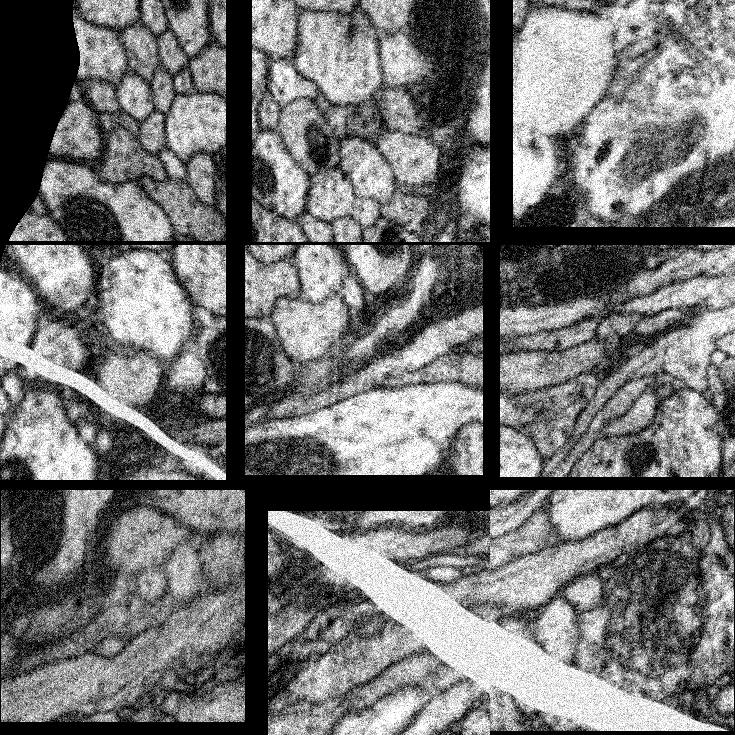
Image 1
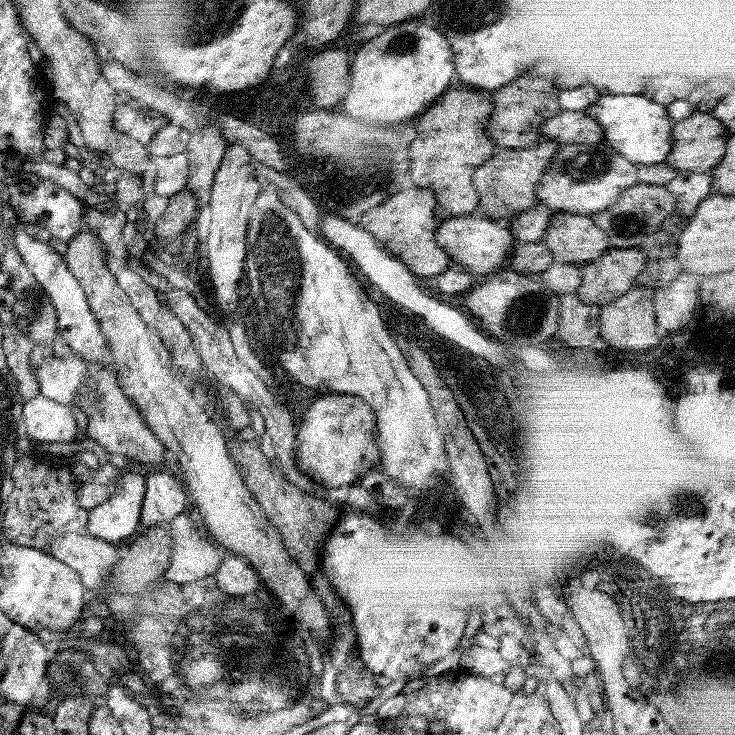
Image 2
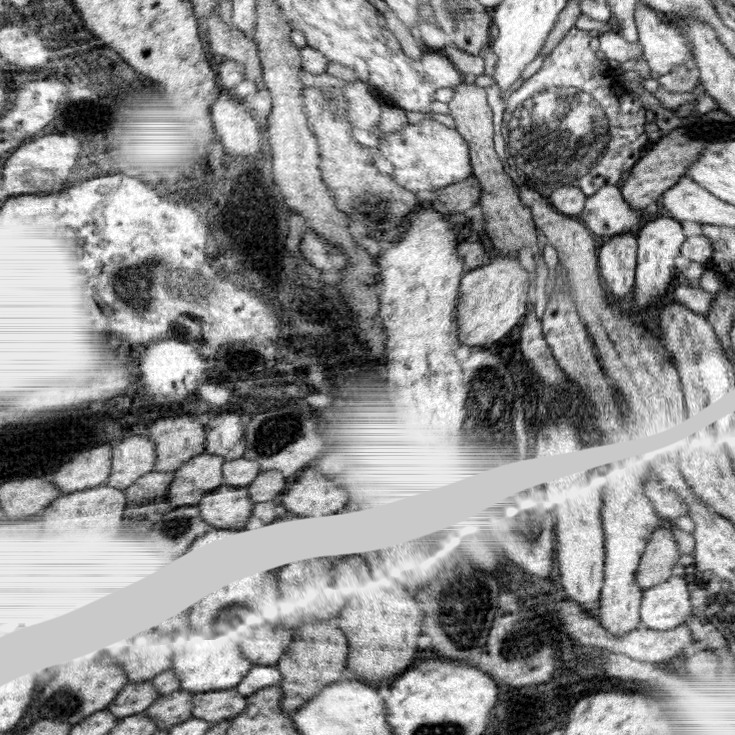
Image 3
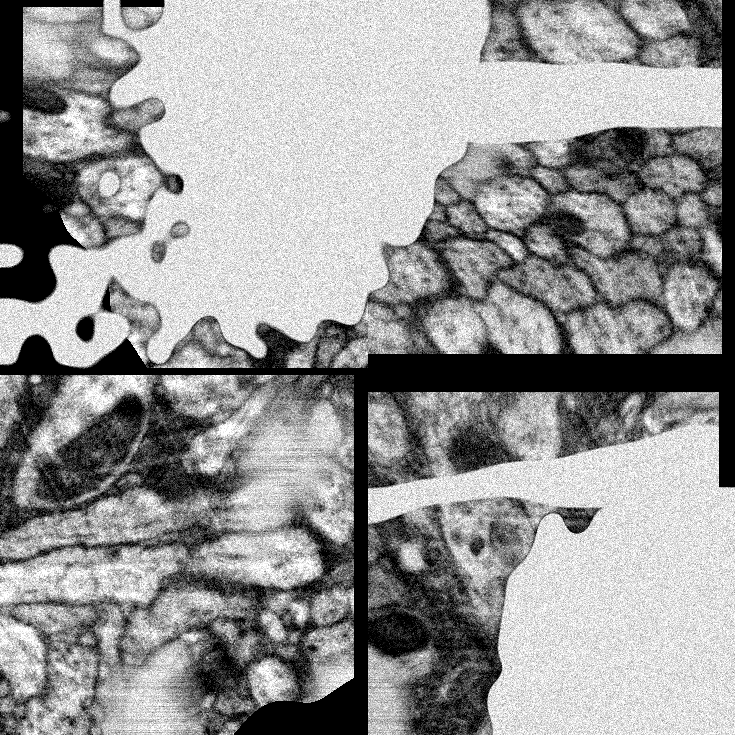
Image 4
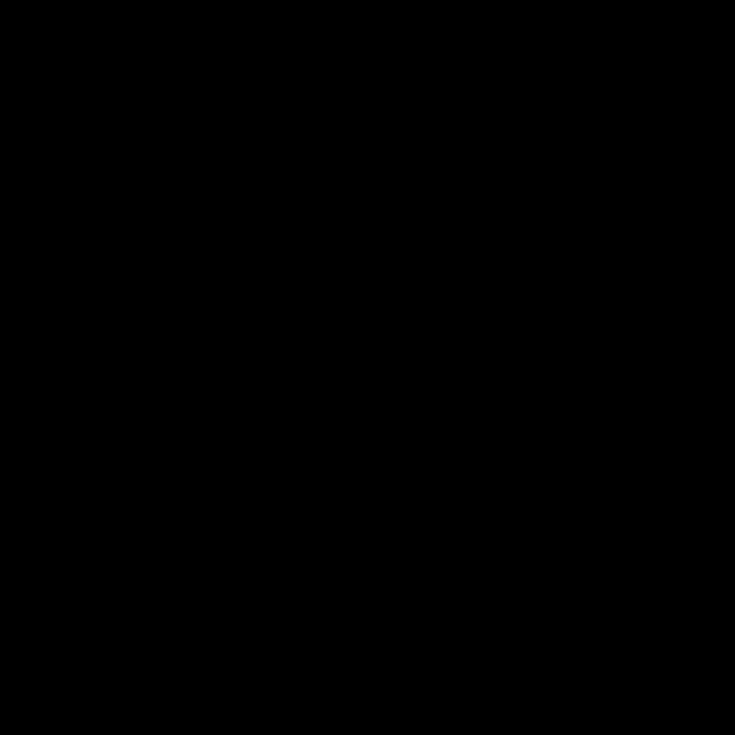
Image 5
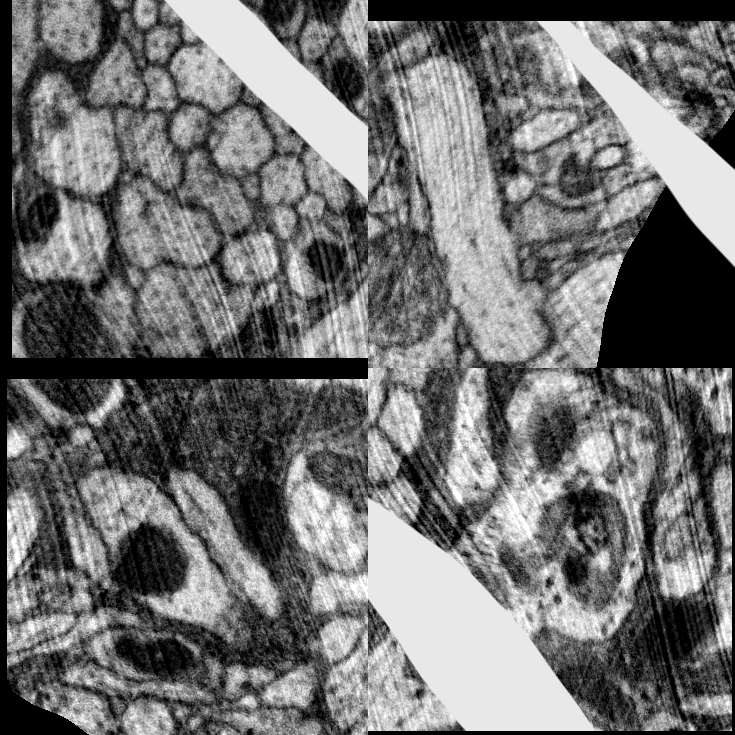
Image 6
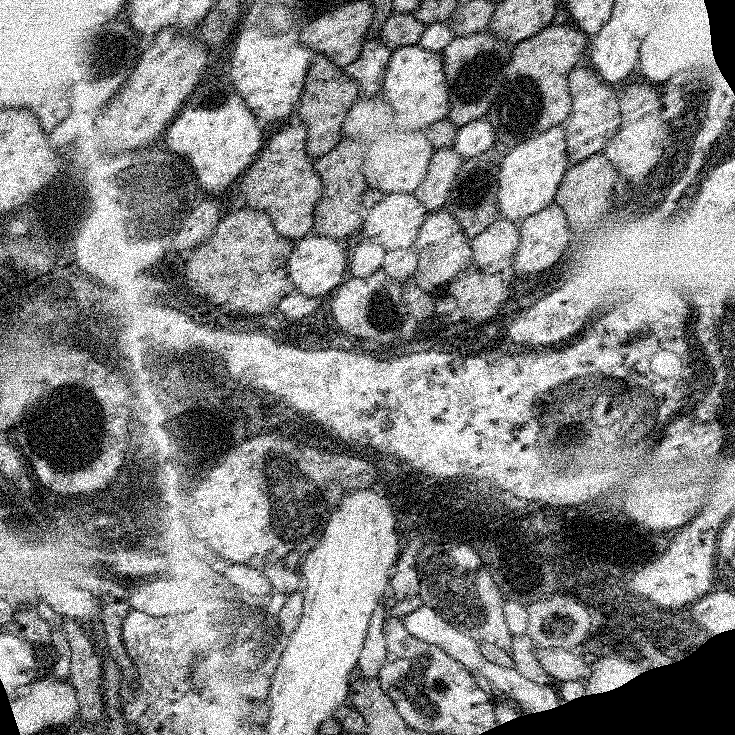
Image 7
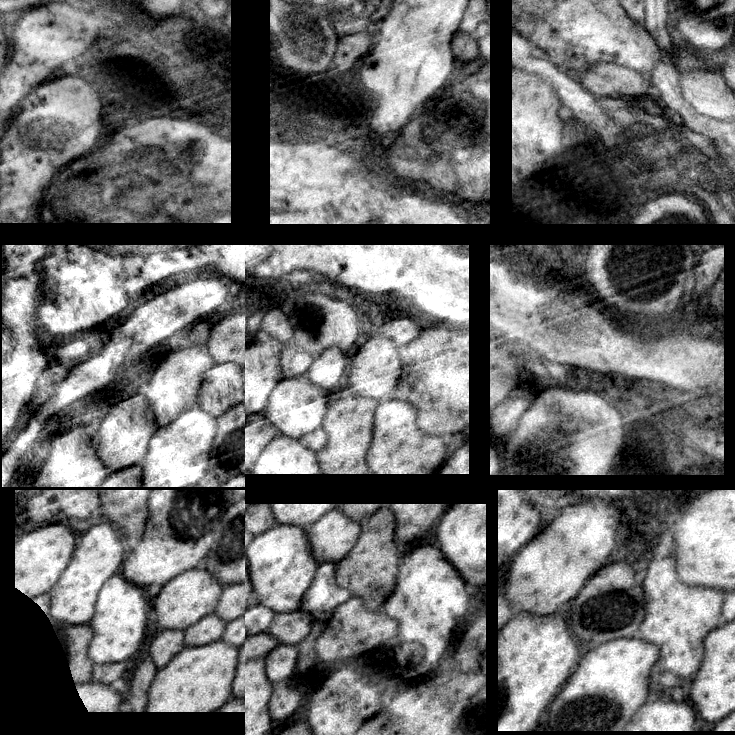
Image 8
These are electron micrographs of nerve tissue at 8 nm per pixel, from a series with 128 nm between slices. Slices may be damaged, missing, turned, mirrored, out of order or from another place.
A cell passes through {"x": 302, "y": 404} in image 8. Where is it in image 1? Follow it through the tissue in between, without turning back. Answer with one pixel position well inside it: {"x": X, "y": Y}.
{"x": 330, "y": 199}

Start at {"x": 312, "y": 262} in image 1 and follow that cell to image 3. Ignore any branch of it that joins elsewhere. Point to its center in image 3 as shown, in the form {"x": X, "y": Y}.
{"x": 315, "y": 496}

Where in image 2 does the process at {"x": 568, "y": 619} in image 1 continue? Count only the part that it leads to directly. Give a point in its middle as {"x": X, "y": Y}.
{"x": 190, "y": 557}

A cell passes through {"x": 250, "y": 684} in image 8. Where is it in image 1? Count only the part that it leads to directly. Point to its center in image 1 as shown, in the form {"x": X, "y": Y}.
{"x": 98, "y": 55}

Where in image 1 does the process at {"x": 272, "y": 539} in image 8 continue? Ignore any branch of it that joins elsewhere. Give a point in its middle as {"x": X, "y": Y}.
{"x": 198, "y": 124}

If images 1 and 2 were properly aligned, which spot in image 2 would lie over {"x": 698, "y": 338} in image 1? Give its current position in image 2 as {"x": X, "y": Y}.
{"x": 521, "y": 623}

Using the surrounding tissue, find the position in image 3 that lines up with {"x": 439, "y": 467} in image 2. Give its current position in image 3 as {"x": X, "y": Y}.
{"x": 394, "y": 289}

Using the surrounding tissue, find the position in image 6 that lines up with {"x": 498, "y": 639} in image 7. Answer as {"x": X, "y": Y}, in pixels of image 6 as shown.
{"x": 651, "y": 62}

